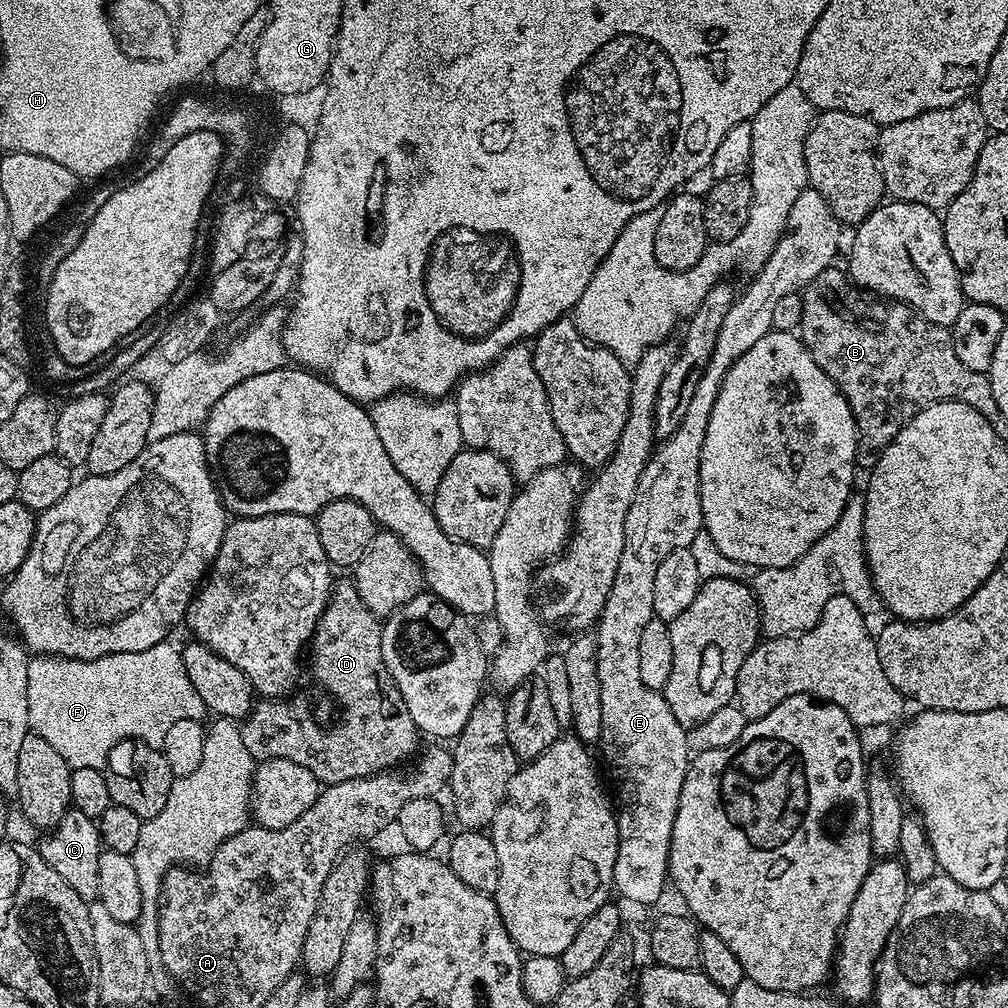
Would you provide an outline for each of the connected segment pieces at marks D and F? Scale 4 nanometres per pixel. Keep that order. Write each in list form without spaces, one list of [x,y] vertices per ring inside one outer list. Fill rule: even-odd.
[[[337,579],[333,583],[328,593],[328,605],[310,641],[311,652],[312,676],[334,701],[338,715],[334,722],[325,726],[300,704],[287,704],[289,701],[284,698],[261,699],[240,724],[242,742],[246,742],[246,750],[250,750],[253,761],[286,758],[290,762],[298,762],[298,766],[306,766],[306,770],[310,770],[310,774],[314,774],[314,778],[318,778],[324,786],[373,776],[403,765],[417,751],[416,743],[422,740],[422,736],[414,718],[410,718],[410,710],[406,710],[406,702],[382,658],[381,617],[375,616],[366,602],[358,598],[358,590],[351,579]]]
[[[165,642],[134,654],[110,654],[92,660],[41,655],[31,657],[26,678],[27,716],[31,733],[49,742],[71,769],[103,769],[110,750],[124,740],[141,740],[151,748],[163,749],[166,730],[170,730],[174,722],[203,721],[206,716],[198,690],[194,690],[190,678],[186,678],[186,666],[180,653],[179,647]]]

